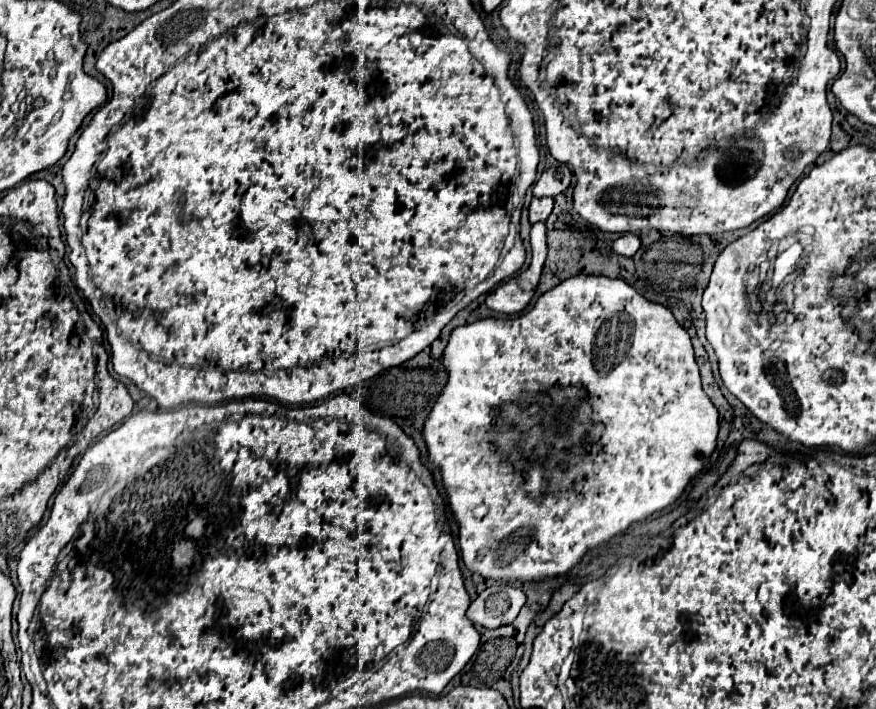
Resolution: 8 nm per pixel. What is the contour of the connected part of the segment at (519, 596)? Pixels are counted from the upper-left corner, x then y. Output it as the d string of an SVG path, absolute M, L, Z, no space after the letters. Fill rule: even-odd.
M491 585L471 603L467 617L481 627L495 629L501 625L509 625L523 605L525 593L519 587Z

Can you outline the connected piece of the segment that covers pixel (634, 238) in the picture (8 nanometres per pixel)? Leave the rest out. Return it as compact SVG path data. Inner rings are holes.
M623 235L617 241L613 241L613 251L625 257L633 257L639 247L641 247L639 235Z

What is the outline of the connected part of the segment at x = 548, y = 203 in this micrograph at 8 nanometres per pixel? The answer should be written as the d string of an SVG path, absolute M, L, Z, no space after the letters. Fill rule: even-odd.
M543 197L543 199L533 199L529 205L529 221L537 223L537 221L545 221L549 217L553 209L553 199L551 197Z

